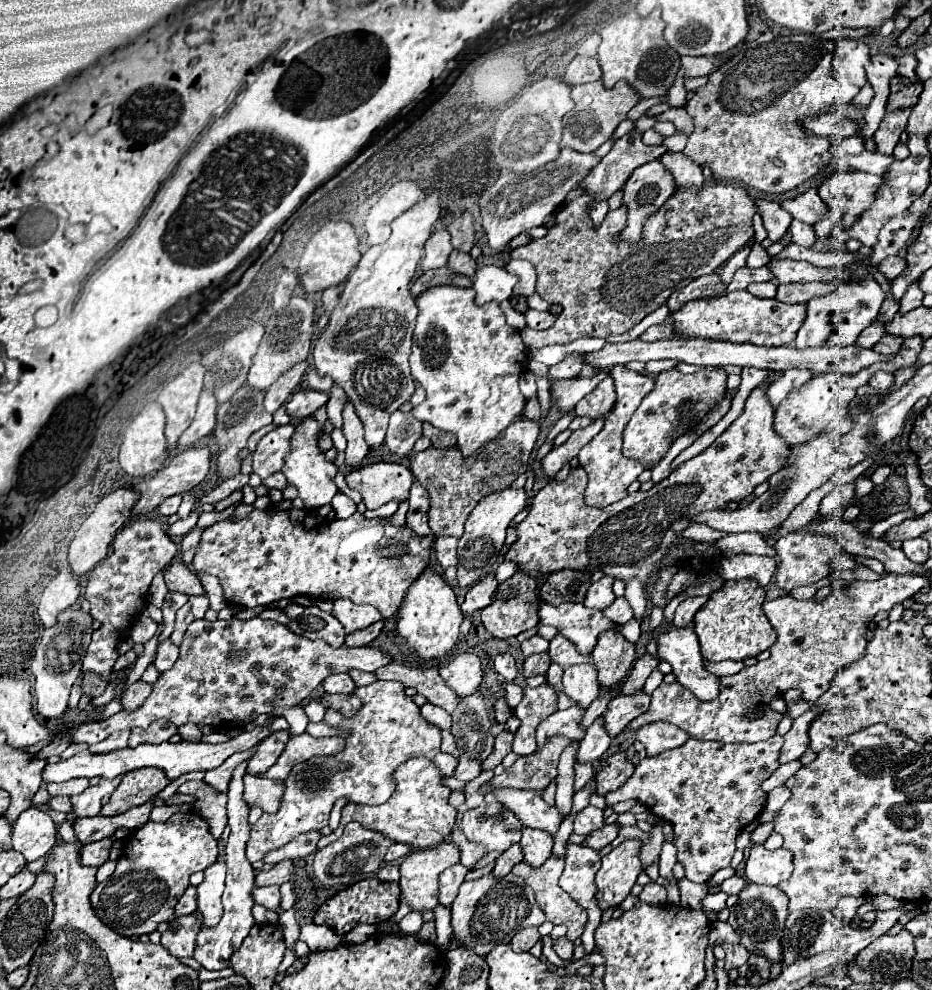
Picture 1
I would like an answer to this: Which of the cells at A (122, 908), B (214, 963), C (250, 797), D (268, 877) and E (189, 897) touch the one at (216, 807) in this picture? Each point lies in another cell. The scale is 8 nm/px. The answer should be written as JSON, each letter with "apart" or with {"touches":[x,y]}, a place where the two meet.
{"A":{"touches":[207,824]},"B":{"touches":[226,808]},"C":"apart","D":"apart","E":"apart"}

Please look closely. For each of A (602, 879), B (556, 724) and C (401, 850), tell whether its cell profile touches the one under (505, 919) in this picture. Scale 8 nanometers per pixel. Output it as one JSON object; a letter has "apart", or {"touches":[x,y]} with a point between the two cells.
{"A":"apart","B":"apart","C":"apart"}

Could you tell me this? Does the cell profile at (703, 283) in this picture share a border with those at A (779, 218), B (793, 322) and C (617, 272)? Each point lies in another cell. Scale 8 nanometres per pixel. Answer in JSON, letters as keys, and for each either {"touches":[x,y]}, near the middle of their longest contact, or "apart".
{"A":"apart","B":{"touches":[698,298]},"C":{"touches":[689,283]}}

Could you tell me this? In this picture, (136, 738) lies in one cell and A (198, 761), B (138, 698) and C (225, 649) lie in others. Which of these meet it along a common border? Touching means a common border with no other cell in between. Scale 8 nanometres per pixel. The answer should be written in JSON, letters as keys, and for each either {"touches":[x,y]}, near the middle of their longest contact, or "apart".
{"A":{"touches":[148,743]},"B":"apart","C":{"touches":[153,721]}}

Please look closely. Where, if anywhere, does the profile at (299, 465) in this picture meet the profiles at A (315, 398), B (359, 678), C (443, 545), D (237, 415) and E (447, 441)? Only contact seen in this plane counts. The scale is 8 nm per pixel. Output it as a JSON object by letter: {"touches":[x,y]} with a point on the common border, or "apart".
{"A":{"touches":[304,418]},"B":"apart","C":"apart","D":"apart","E":"apart"}

